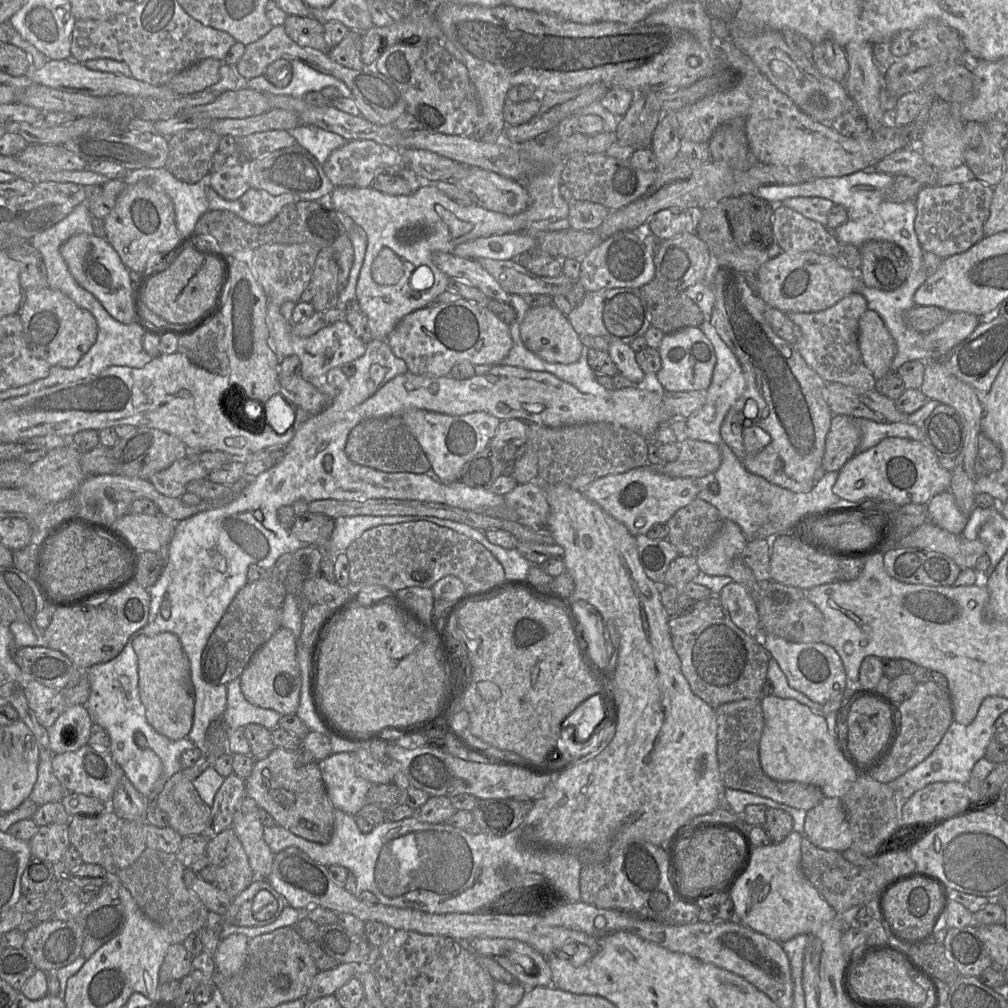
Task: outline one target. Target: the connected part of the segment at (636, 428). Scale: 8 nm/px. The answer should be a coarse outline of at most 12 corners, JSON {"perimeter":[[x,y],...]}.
{"perimeter":[[494,365],[458,380],[411,372],[355,407],[558,428],[607,422],[645,439],[673,418],[640,387],[585,394],[545,371]]}

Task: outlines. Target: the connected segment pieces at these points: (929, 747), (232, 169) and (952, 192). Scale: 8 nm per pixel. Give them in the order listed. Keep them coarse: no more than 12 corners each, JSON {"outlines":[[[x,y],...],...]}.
{"outlines":[[[932,680],[899,704],[900,731],[870,778],[889,783],[924,761],[953,719]],[[236,157],[211,172],[210,187],[236,200],[251,187],[246,162]],[[977,178],[914,198],[923,251],[945,259],[984,236],[994,187]]]}

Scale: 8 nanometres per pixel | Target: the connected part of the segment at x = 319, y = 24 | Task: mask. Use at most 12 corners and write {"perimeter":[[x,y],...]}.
{"perimeter":[[288,15],[283,25],[302,47],[322,52],[331,47],[324,22]]}

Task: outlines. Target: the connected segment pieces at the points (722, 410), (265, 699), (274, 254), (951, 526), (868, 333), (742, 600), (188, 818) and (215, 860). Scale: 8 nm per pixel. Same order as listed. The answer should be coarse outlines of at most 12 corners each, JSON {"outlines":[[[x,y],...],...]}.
{"outlines":[[[710,321],[700,329],[716,364],[704,405],[685,419],[687,438],[719,445],[721,425],[746,380]],[[281,627],[239,680],[249,703],[295,715],[302,679]],[[265,244],[251,270],[268,303],[297,303],[319,248]],[[950,491],[926,505],[929,522],[961,536],[968,517]],[[874,310],[859,318],[858,346],[875,380],[890,371],[895,341]],[[731,582],[719,600],[745,634],[760,638],[755,599]],[[181,772],[154,802],[181,837],[201,835],[211,806]],[[231,827],[207,842],[214,884],[231,898],[254,881]]]}

